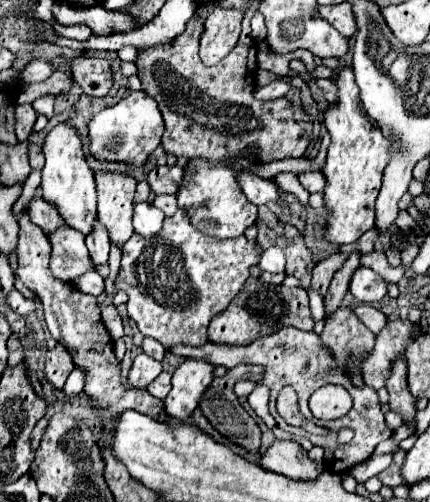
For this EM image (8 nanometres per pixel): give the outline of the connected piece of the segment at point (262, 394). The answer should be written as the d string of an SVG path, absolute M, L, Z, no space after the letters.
M257 384L254 390L248 395L247 399L256 415L264 421L269 429L272 429L276 426L276 422L269 413L269 397L269 389L266 386Z

